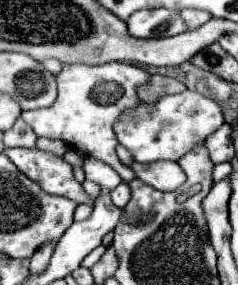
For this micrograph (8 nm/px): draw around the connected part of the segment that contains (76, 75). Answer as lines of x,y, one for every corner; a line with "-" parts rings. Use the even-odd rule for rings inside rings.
121,61
95,67
63,65
63,71
57,75
57,87
59,87
57,101
47,109
23,111
21,117
31,125
37,137
61,139
69,147
81,151
85,157
95,157
109,163
121,175
121,179
129,183
129,179
133,179
135,175
131,173
131,169
123,167
123,163
115,153
119,141
113,125
119,121
125,109
133,109
141,103
137,97
137,87
147,85
149,79
151,75
141,67

